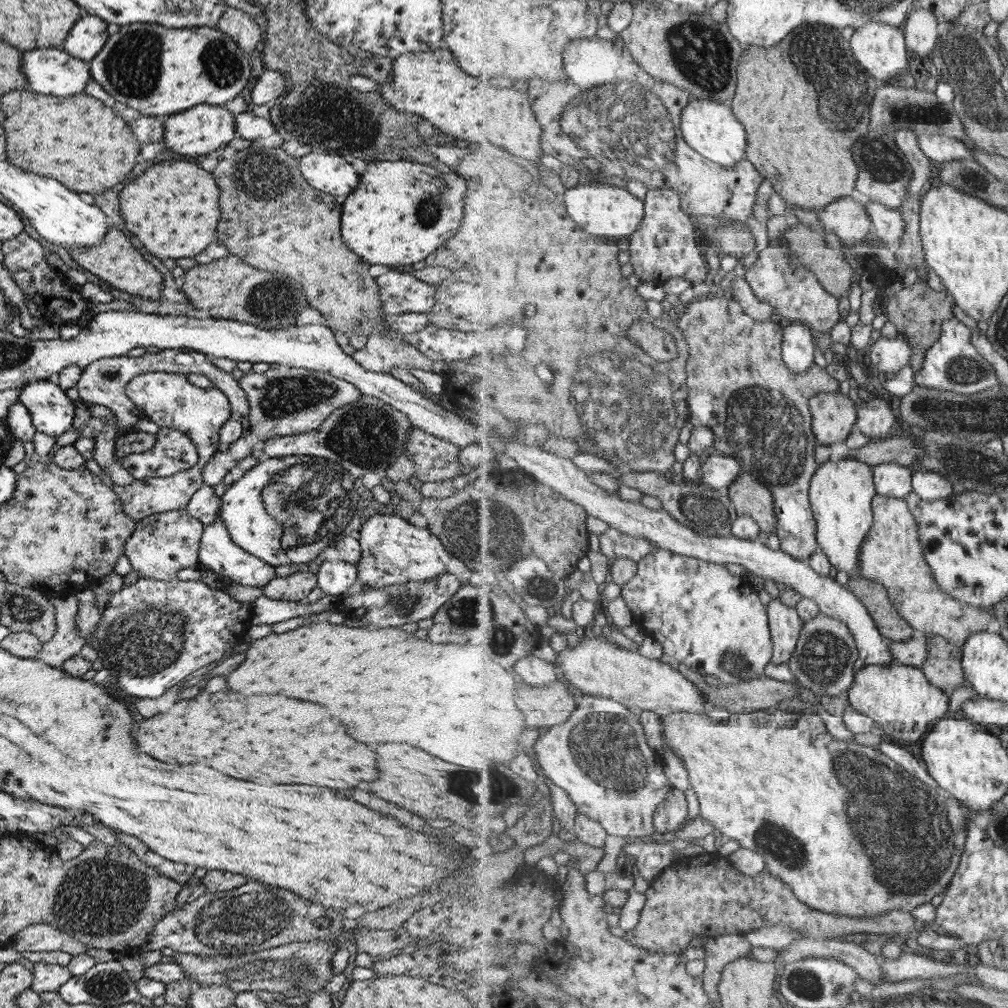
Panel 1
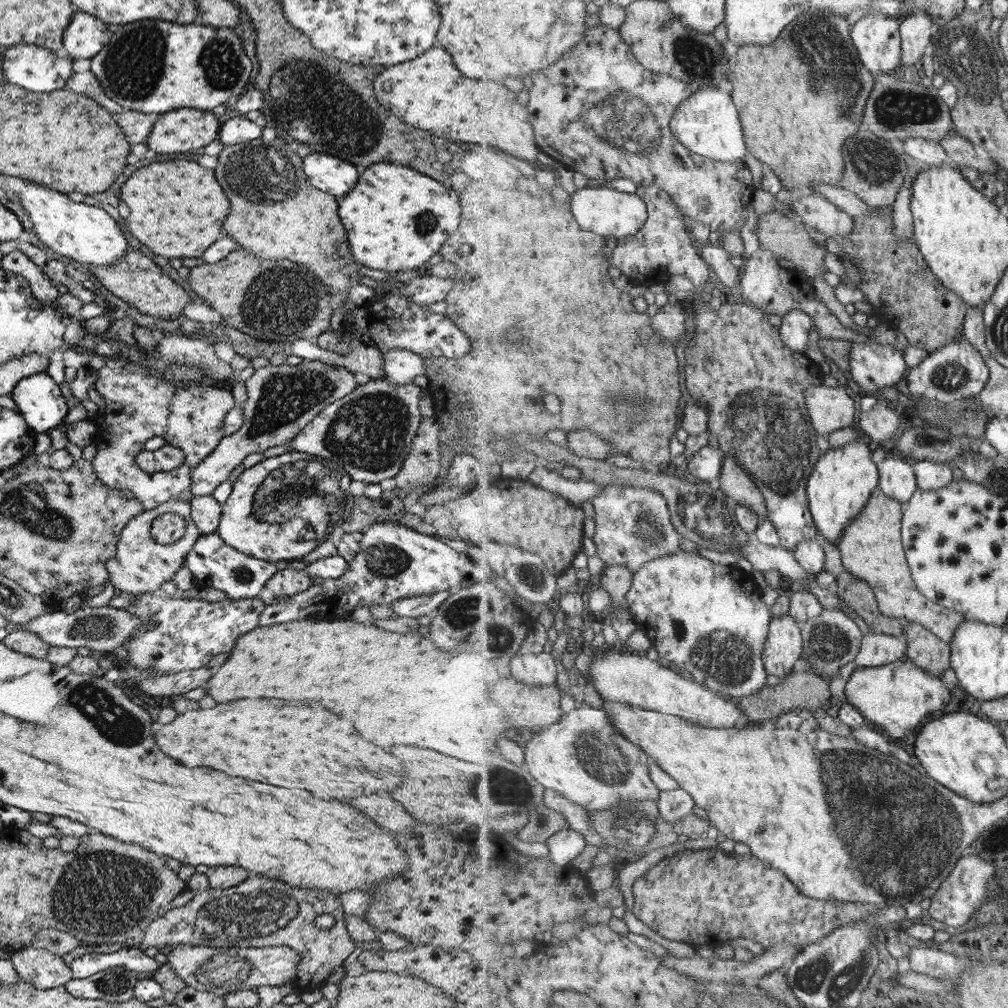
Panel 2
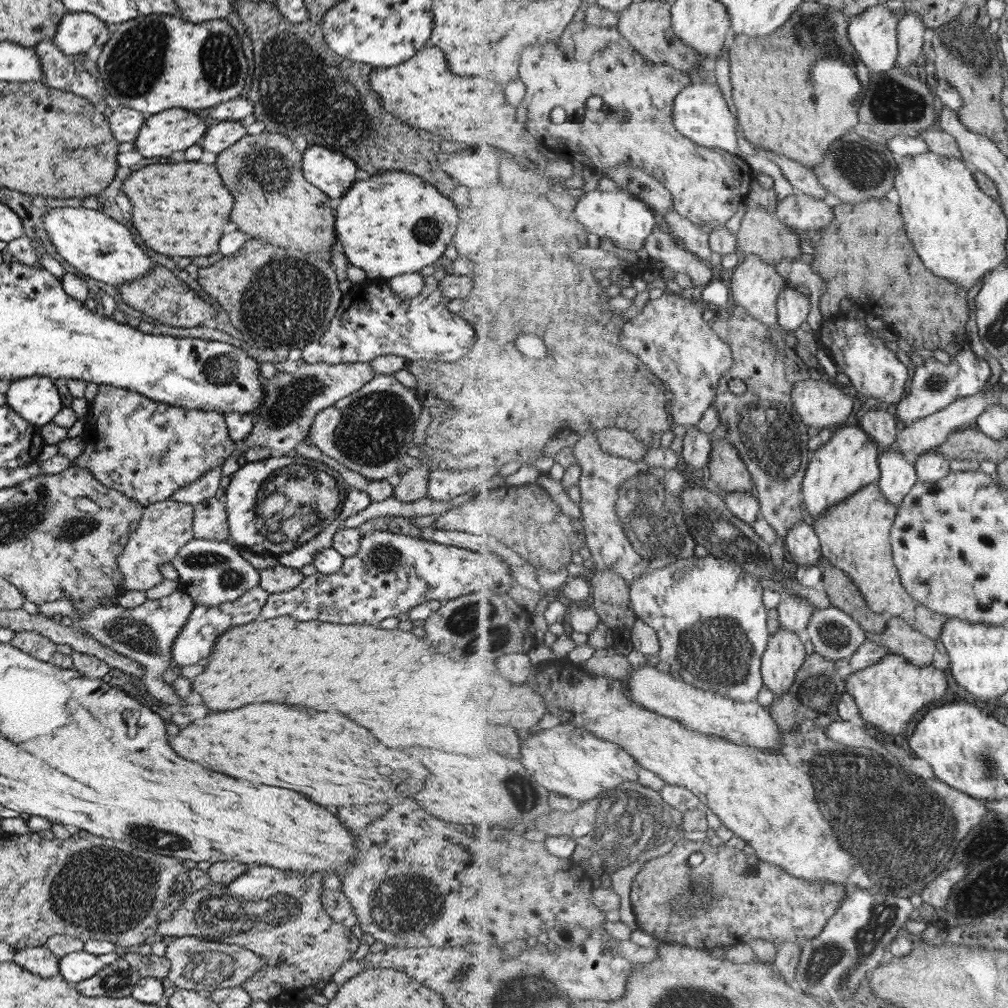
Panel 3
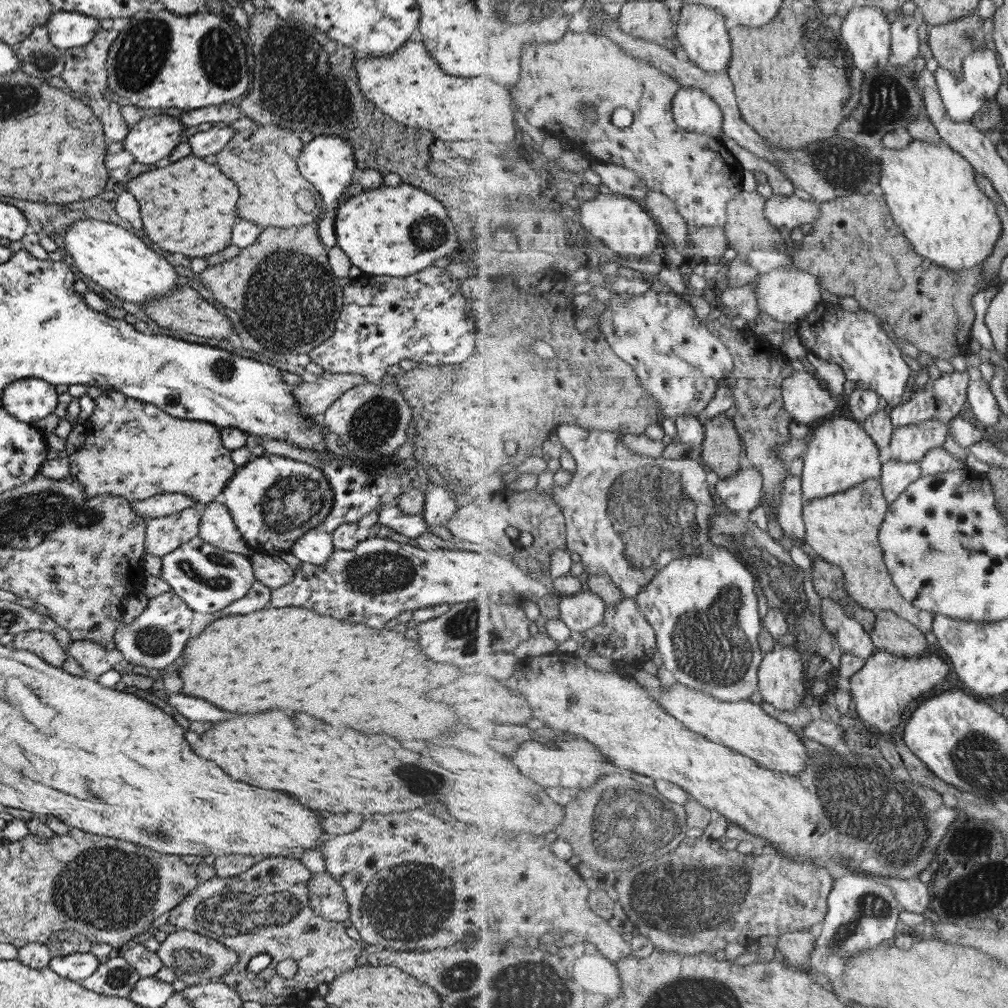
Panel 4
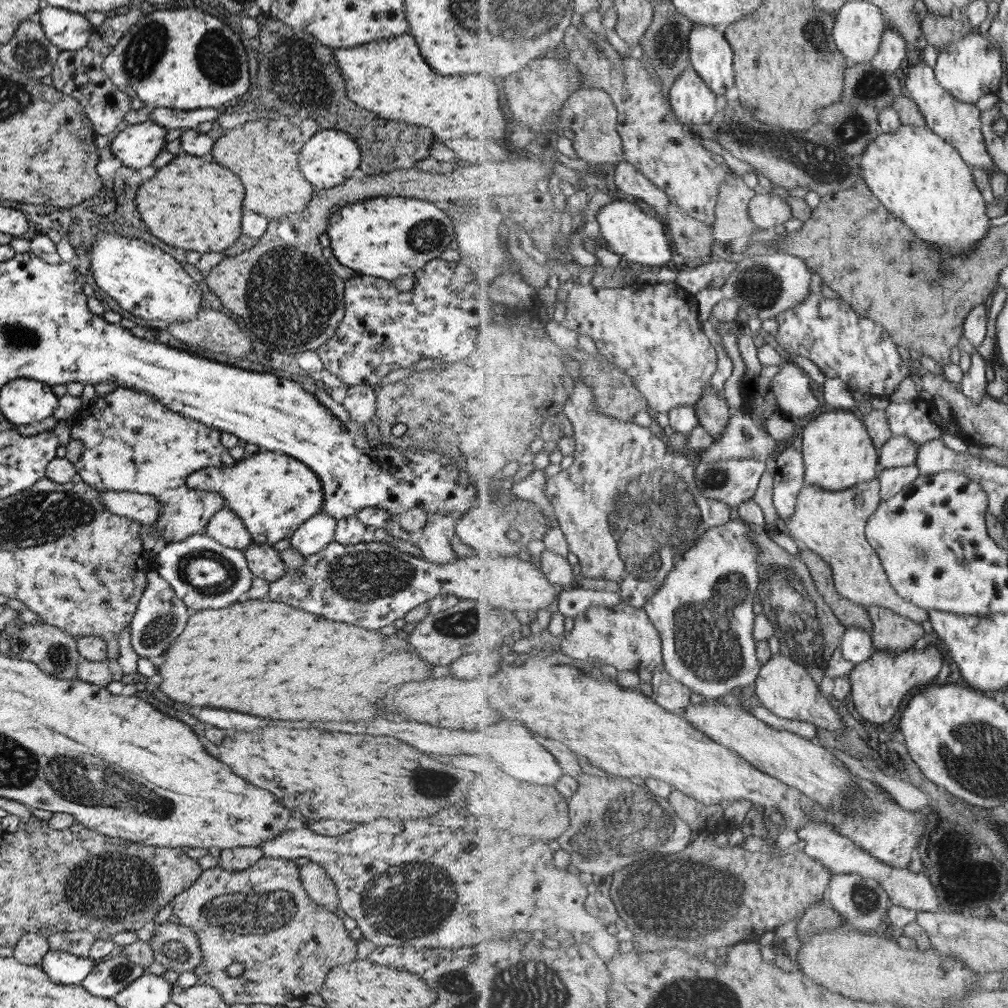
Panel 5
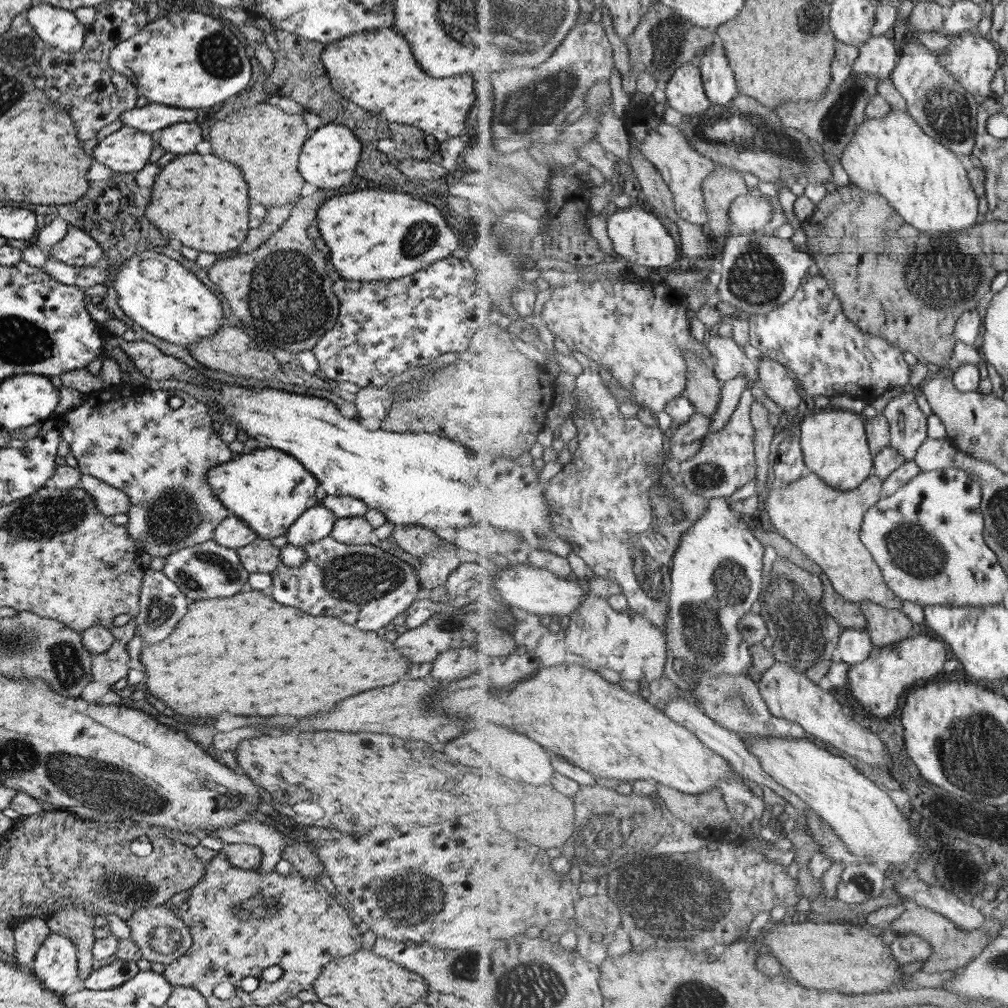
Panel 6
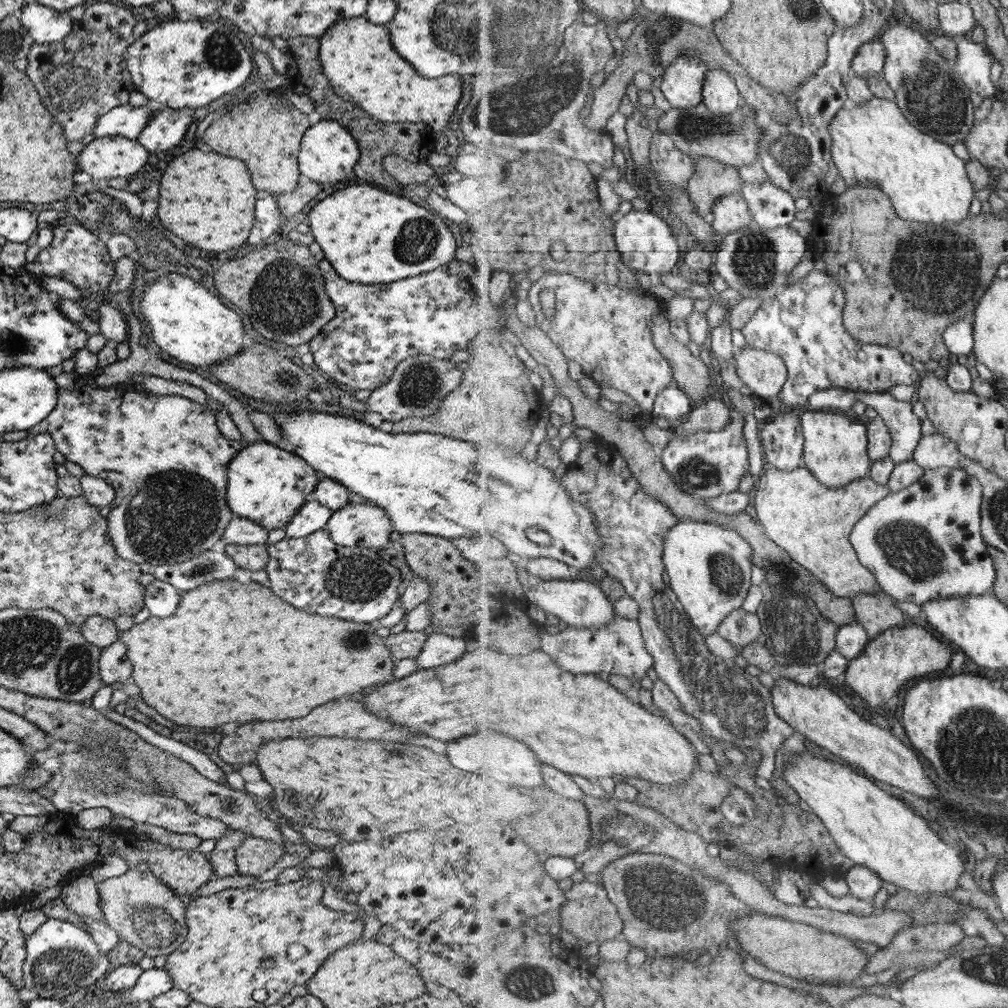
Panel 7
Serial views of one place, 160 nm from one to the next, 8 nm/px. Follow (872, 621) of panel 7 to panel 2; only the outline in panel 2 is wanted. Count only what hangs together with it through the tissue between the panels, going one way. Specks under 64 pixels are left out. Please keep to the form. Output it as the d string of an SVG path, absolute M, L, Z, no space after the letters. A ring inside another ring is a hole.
M906 623L905 627L903 637L906 639L907 658L931 674L942 676L942 672L952 666L950 643L922 624Z

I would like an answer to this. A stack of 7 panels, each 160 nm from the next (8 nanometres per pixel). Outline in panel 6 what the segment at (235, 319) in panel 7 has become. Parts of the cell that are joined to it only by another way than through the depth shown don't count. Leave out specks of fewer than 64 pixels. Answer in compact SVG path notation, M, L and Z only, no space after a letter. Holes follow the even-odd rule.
M149 250L141 252L125 259L119 268L113 270L113 288L118 308L129 317L133 323L140 326L147 333L167 341L175 346L186 348L186 346L195 345L201 339L209 339L221 325L226 323L223 317L223 310L215 294L205 288L201 281L197 279L189 270L185 269L179 262L169 258L167 252L161 250Z

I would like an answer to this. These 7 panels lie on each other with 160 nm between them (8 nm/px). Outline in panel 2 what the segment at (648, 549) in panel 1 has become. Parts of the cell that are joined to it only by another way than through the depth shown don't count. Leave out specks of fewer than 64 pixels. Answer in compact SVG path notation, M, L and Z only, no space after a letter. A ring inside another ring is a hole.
M611 483L591 499L595 512L593 537L598 554L607 564L627 566L634 573L648 562L682 550L682 535L671 518L670 506L658 490Z

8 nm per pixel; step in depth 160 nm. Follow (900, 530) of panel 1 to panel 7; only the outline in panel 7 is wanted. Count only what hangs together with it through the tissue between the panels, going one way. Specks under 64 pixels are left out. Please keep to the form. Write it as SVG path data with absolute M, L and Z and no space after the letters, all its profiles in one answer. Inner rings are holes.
M804 465L790 471L771 466L759 481L754 508L773 542L782 546L840 597L855 599L861 593L882 591L874 573L859 560L850 536L867 511L892 492L888 485L883 486L867 476L847 486L828 487Z

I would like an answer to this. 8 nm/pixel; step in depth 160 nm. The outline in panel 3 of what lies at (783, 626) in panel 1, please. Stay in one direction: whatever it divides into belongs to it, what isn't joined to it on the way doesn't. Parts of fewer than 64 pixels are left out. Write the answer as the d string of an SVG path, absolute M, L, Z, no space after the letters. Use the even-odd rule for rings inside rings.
M779 627L770 636L762 656L762 677L776 698L791 690L807 656L802 633Z

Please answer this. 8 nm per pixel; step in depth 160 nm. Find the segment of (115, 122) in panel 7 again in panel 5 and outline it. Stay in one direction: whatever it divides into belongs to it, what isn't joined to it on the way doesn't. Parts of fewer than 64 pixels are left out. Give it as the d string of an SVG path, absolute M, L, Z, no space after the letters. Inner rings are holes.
M151 107L148 120L168 128L193 129L201 122L213 121L217 116L215 108L197 108L195 110L171 110L170 108Z

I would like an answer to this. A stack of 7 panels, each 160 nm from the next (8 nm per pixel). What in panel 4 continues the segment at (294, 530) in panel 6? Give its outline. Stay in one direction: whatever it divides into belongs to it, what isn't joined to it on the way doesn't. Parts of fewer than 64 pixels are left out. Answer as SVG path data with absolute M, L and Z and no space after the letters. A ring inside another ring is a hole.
M321 524L306 530L295 539L289 552L301 563L322 565L330 558L334 546L327 531L323 531Z

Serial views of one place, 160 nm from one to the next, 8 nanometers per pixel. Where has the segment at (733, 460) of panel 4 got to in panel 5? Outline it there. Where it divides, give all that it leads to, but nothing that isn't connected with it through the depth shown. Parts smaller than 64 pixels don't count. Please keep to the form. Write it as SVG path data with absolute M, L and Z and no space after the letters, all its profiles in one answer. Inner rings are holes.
M707 386L702 399L695 404L700 424L713 439L721 440L729 425L729 404L723 395L713 387Z

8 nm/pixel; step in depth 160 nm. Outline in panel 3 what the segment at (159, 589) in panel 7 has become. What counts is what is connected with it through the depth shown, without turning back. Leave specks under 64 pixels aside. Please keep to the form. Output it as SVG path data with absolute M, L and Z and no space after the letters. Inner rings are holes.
M177 589L158 599L145 599L142 604L133 609L125 609L117 604L96 606L71 626L79 627L99 644L109 647L142 666L144 673L140 687L150 698L181 707L189 702L175 695L173 687L162 679L162 674L173 663L171 660L172 642L178 637L194 605L187 593Z

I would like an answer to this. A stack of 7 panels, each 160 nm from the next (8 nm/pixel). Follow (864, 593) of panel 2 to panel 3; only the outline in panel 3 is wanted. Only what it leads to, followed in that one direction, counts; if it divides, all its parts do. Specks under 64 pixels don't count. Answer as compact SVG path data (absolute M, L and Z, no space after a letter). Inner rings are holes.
M829 565L824 570L824 589L831 604L850 614L869 632L881 634L889 625L889 616L870 609L863 592L854 579L839 567Z

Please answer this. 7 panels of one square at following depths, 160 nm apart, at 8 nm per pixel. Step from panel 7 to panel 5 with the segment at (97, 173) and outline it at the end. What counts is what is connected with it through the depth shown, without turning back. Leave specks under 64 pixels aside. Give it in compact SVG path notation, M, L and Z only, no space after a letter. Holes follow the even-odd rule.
M147 120L127 125L109 144L109 152L127 168L142 169L151 165L163 149L165 128Z

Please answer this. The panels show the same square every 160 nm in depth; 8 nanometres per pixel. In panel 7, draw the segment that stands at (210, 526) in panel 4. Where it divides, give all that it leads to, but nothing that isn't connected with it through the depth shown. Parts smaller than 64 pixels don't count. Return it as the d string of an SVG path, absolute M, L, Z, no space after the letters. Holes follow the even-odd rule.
M233 517L225 527L220 545L253 545L264 544L268 530L246 518Z

